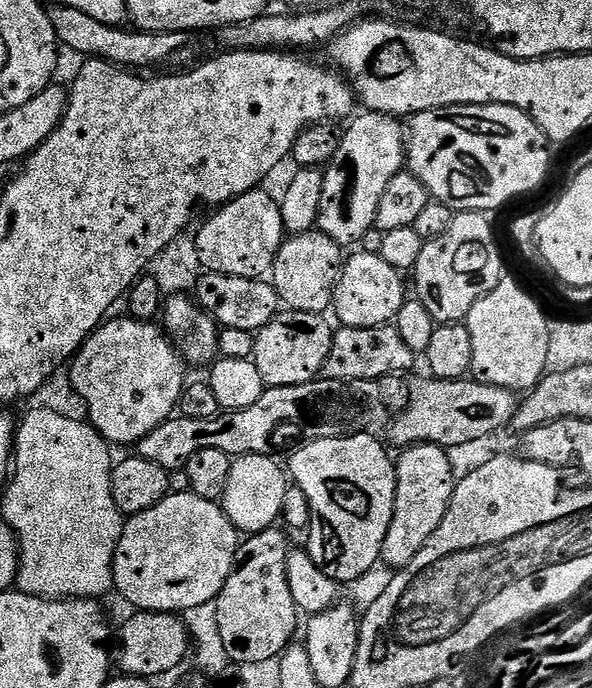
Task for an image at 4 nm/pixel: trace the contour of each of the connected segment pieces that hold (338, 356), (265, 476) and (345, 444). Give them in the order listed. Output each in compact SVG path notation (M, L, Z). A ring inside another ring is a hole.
M383 324L373 328L337 327L332 333L330 358L326 358L322 376L325 380L379 380L391 372L408 372L415 366L418 353L406 346L402 334L392 324Z
M271 455L237 456L233 459L230 479L226 481L226 494L222 507L236 531L241 534L264 532L280 520L282 498L290 483L285 469L271 460Z
M368 430L324 434L321 440L302 445L286 463L291 483L297 484L302 494L306 494L306 502L310 502L312 520L306 529L306 550L318 570L341 586L347 586L351 580L362 579L375 564L381 563L382 542L386 542L386 530L390 530L390 518L394 518L396 466L393 457L388 457L384 449L385 441L375 440L372 434Z

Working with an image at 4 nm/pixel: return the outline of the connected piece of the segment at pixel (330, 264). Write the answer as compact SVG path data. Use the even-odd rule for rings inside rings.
M313 230L289 235L281 243L270 273L270 282L280 296L281 305L294 312L327 313L331 309L345 259L342 245L324 232Z

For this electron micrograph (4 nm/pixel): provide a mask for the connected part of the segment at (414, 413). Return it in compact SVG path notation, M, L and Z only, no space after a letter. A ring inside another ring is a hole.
M474 378L463 380L416 380L408 392L408 405L390 420L392 429L387 439L399 446L436 444L445 450L484 440L500 427L511 425L518 403L517 393L489 384L479 384Z

